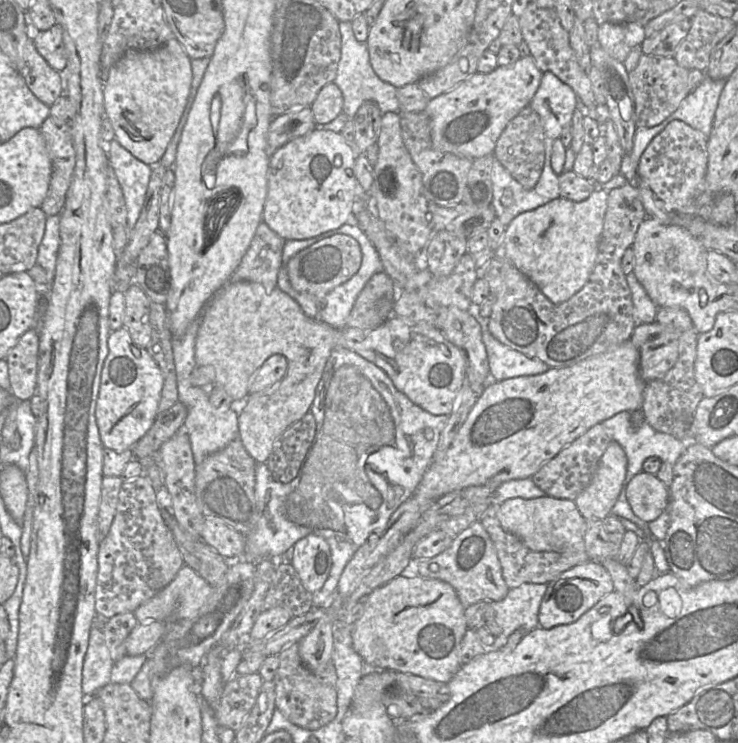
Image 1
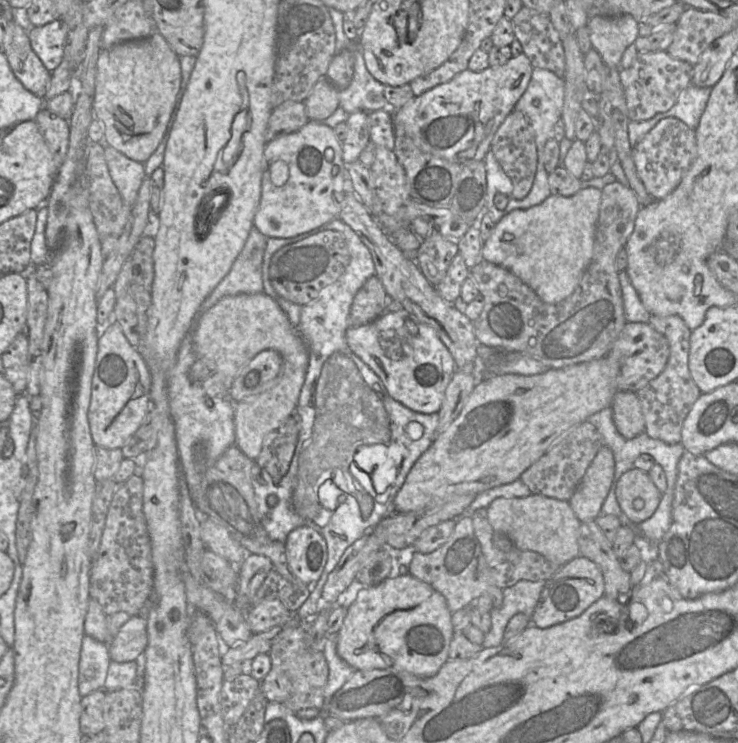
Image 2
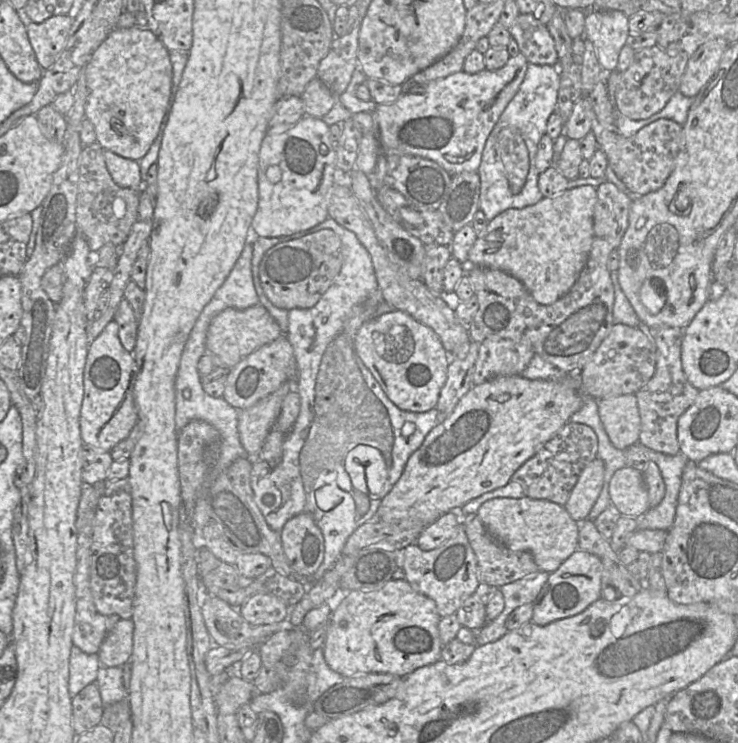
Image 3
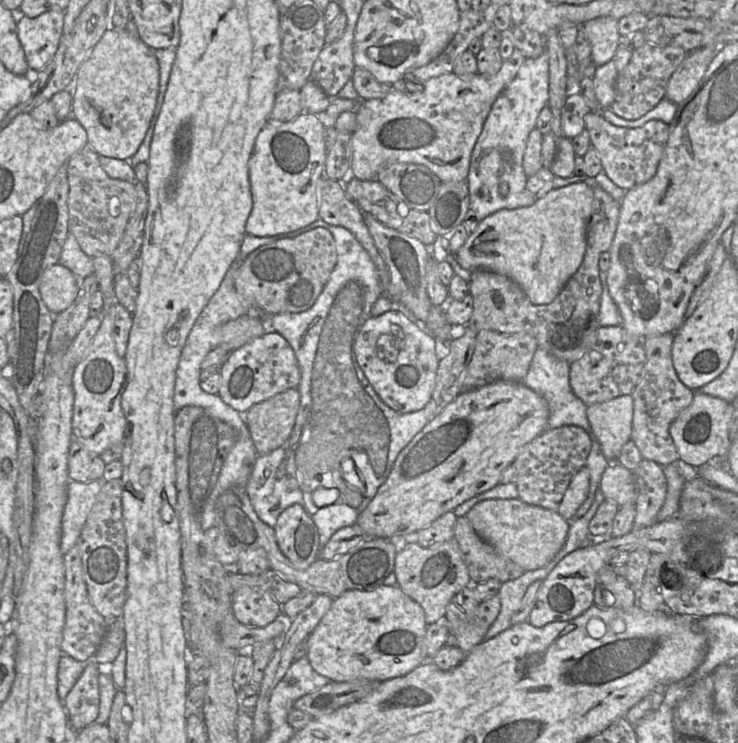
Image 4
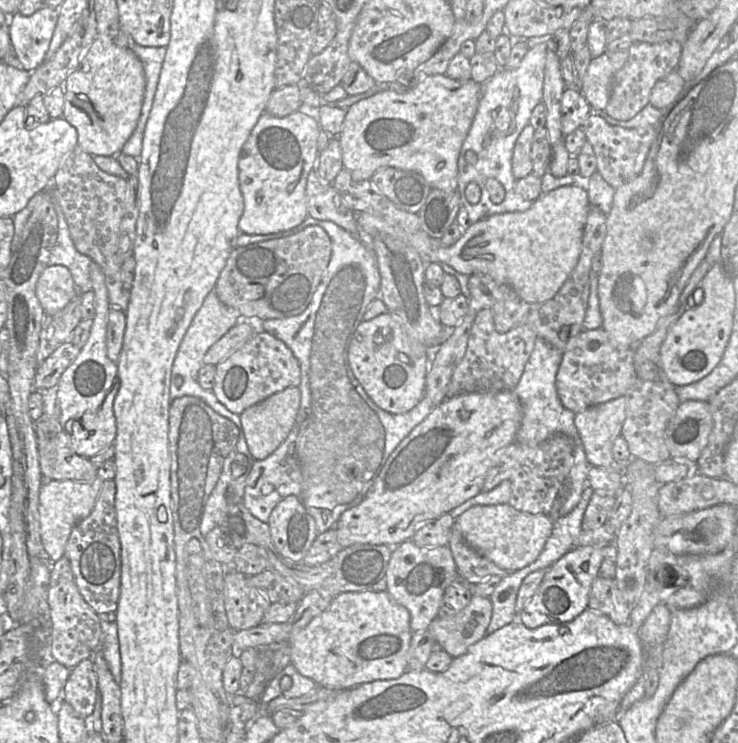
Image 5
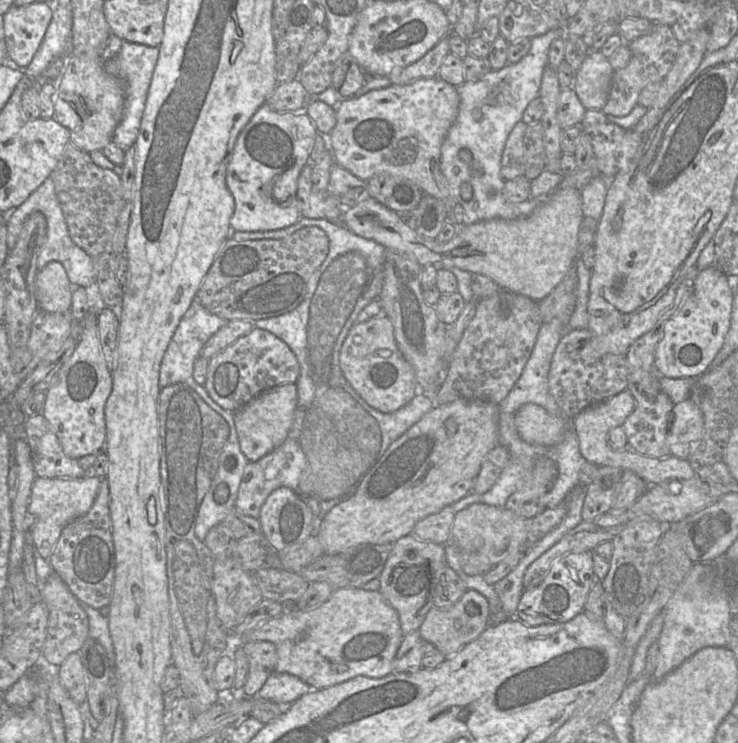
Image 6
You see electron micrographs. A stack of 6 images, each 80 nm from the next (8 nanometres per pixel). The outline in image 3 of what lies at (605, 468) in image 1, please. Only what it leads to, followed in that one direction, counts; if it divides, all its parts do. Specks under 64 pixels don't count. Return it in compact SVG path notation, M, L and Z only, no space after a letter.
M595 458L581 472L564 508L572 519L583 522L597 501L604 484L605 466L601 459Z

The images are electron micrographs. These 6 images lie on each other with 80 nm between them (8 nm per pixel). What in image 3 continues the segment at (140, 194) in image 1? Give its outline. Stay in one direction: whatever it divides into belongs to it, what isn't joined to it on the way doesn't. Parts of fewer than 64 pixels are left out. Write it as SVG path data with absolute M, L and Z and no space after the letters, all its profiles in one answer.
M104 150L107 169L113 181L123 188L141 190L142 178L139 162L127 159L110 150Z

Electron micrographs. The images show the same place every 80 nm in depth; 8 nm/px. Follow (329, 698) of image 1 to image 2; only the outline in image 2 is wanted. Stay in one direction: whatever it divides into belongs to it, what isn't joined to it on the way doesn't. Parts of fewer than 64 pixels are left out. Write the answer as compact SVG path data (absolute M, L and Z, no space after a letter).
M300 625L286 627L277 635L268 653L271 670L261 681L260 690L269 702L284 705L301 720L312 720L321 716L324 708L329 668L324 653L311 650L305 643L302 629Z

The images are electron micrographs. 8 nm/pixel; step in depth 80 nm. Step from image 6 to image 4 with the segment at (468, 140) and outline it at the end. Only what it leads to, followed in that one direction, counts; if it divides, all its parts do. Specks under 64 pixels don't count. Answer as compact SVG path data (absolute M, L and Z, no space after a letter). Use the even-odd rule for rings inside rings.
M545 50L537 58L526 58L515 78L506 86L494 101L484 122L483 129L471 154L469 172L466 182L469 187L469 210L481 221L501 209L516 209L533 205L537 198L526 188L527 176L523 169L523 156L529 133L536 128L540 111L548 105L549 99L549 61ZM504 182L509 186L506 196L499 194L499 185Z

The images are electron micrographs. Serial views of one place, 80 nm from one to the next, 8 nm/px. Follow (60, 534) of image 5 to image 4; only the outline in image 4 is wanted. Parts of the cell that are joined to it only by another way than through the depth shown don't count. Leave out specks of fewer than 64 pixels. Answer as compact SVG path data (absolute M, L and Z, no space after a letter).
M103 480L70 481L61 524L60 550L63 554L76 545L82 528L100 493Z

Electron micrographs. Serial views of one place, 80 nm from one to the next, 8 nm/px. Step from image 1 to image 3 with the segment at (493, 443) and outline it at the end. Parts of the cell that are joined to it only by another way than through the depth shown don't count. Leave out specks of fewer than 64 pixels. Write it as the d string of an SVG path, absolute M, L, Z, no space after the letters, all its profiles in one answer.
M522 375L500 376L473 386L457 403L453 412L438 423L414 451L399 480L381 499L376 517L398 527L426 527L466 502L501 488L512 475L549 441L577 412L583 403L579 379L530 380Z

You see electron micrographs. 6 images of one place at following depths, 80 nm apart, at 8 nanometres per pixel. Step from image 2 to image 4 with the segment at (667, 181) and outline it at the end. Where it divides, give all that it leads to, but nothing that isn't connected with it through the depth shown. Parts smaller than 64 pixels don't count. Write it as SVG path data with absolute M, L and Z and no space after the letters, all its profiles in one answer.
M598 112L584 116L585 129L599 154L602 170L620 188L632 189L648 182L657 172L671 127L661 120L650 120L637 128L614 126Z

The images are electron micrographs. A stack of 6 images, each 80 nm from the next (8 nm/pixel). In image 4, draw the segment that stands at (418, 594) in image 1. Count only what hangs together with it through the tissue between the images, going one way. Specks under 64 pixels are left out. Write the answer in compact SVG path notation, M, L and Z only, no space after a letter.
M382 585L373 590L365 591L348 590L332 600L330 609L326 612L326 614L322 617L315 629L307 637L305 641L305 656L308 658L313 670L321 676L328 678L331 682L352 682L361 679L381 682L392 678L404 676L420 664L426 662L426 647L424 640L427 626L428 625L425 621L425 613L423 608L411 597L406 595L397 585Z

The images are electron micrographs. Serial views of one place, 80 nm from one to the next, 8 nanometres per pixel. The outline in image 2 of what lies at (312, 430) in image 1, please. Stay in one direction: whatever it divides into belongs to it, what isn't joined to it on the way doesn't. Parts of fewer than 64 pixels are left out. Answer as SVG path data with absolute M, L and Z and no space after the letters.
M293 415L264 439L256 464L278 482L287 473L300 431L298 416Z

